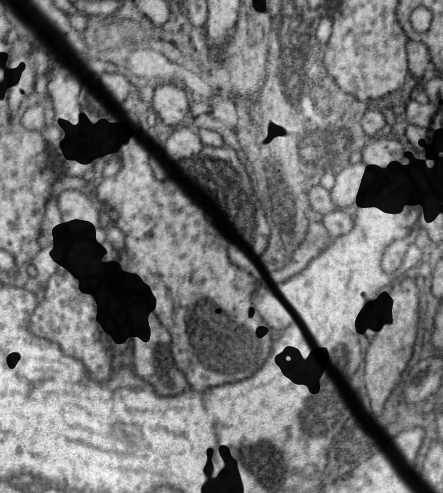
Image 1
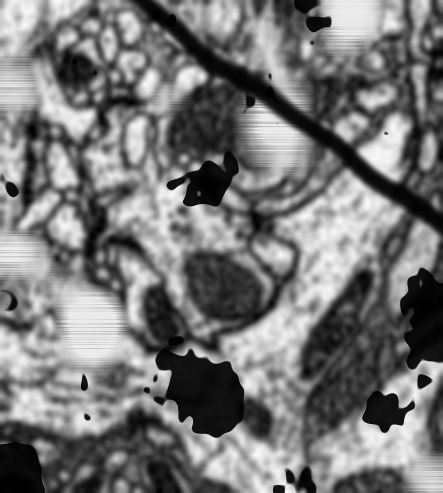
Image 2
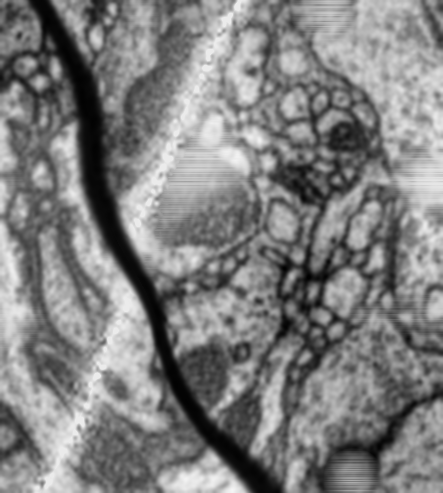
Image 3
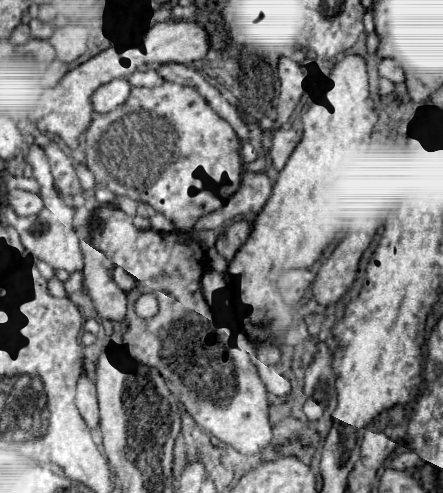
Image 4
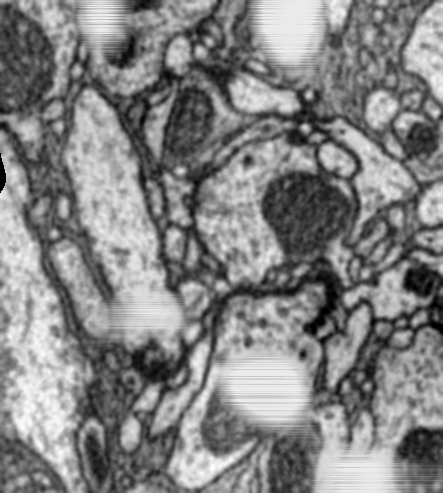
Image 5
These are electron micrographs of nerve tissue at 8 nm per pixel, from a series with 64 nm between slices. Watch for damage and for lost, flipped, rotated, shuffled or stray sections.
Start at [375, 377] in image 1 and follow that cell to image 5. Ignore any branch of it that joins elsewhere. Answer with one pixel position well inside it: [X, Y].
[90, 312]

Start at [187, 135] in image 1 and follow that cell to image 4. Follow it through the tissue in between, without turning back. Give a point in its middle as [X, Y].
[106, 100]

